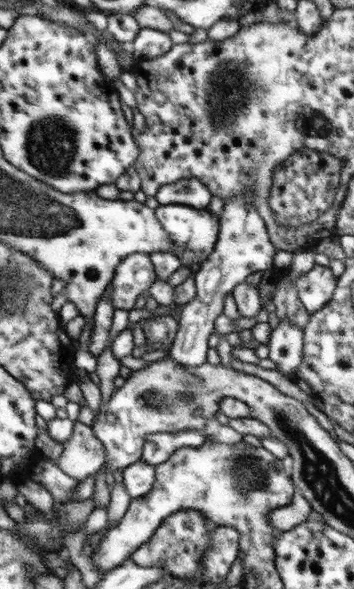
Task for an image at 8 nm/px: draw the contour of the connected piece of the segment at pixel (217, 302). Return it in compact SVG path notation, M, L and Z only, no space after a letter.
M240 195L224 203L224 210L220 215L220 238L214 253L202 262L194 273L197 295L184 304L178 334L175 334L175 339L168 350L170 358L185 368L195 368L206 362L207 350L210 348L207 342L209 336L215 332L215 320L224 312L227 293L232 293L249 274L273 268L277 251L271 243L262 217L257 215L254 204L249 203L246 198L248 197Z

